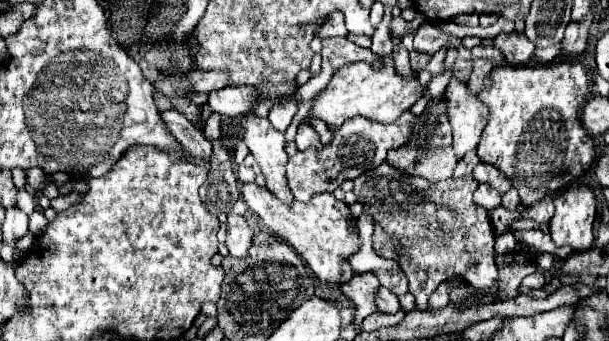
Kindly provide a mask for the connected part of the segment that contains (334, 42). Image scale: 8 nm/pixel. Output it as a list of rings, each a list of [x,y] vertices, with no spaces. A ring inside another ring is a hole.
[[[329,37],[329,39],[323,39],[321,57],[327,63],[323,63],[321,73],[333,75],[339,67],[347,65],[345,61],[351,61],[355,55],[357,55],[357,47],[351,41],[347,41],[345,37]]]

